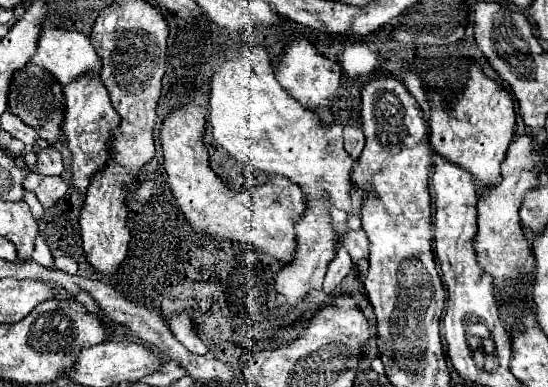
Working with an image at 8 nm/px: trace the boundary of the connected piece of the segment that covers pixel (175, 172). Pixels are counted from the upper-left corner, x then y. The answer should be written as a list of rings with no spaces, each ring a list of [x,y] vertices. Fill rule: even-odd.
[[[194,92],[194,96],[190,96],[190,100],[178,108],[178,112],[172,112],[162,124],[160,138],[164,146],[164,168],[168,172],[168,184],[176,204],[196,230],[212,234],[216,240],[230,238],[250,242],[264,254],[286,262],[296,244],[294,220],[308,208],[304,192],[300,192],[296,184],[290,184],[290,180],[282,176],[276,176],[268,184],[246,192],[230,192],[208,164],[208,152],[202,144],[206,114],[206,94]]]

